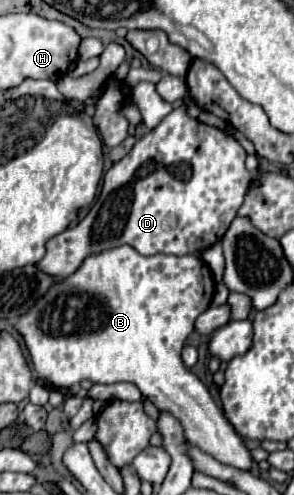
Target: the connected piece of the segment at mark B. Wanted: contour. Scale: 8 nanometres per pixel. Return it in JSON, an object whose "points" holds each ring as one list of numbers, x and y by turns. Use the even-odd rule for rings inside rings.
{"points":[[123,245,123,247,117,247,117,249,111,249,111,251,103,251,99,255,93,255,93,257,87,257,85,263,73,273,69,275,67,279,63,281,55,281,55,285,47,291,45,297,41,297,35,307,29,309,29,313,25,313,23,317,19,317,17,321,17,331,25,337,25,345,29,349,29,355,31,355,31,363,35,367,35,371,39,373,41,379,49,381,53,387,59,387,59,389,69,389,71,385,79,383,79,381,93,381,93,383,119,383,119,381,129,381,129,383,135,383,141,393,145,397,151,399,151,403,155,403,157,409,161,411,169,411,173,413,181,425,183,425,183,431,185,431,185,437,189,443,193,443,195,447,201,447,201,451,205,451,207,455,213,455,213,459,217,459,219,463,225,463,229,467,235,467,235,469,241,469,241,471,251,471,253,467,253,455,251,451,247,449,245,441,237,435,237,431,233,429,233,425,223,417,221,409,215,405,213,397,209,395,207,387,199,381,197,375,193,375,191,371,187,371,187,367,183,365,181,361,181,349,185,345,185,339,187,335,195,329,195,319,211,305,211,299,213,299,213,293,215,293,215,281,213,281,213,275,209,271,209,267,205,263,201,263,195,255,185,255,185,257,177,257,177,255,153,255,153,257,143,257,139,255,133,247,129,245]]}

